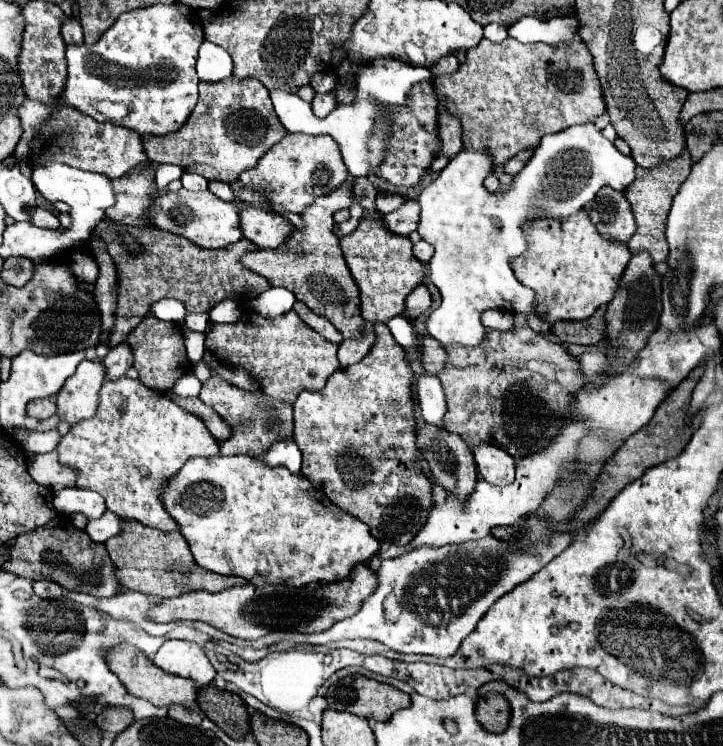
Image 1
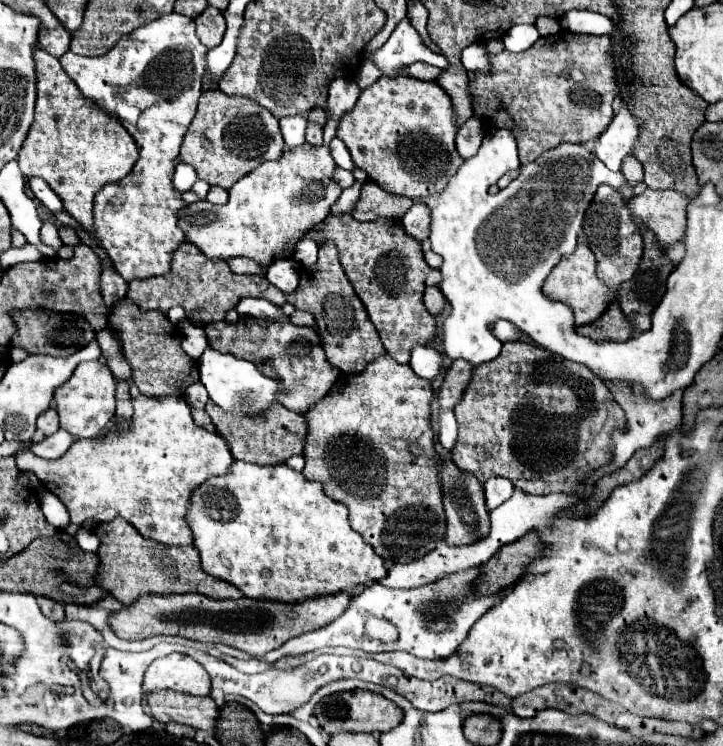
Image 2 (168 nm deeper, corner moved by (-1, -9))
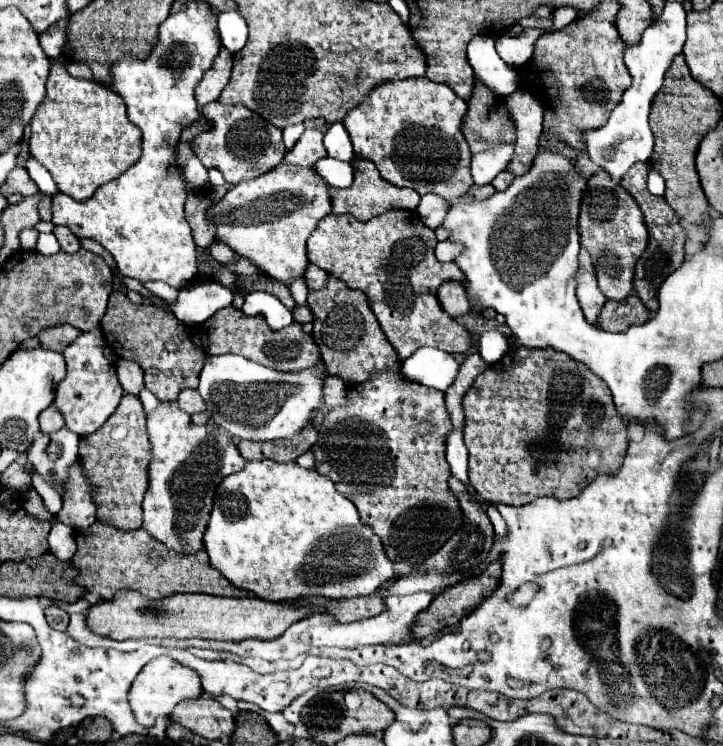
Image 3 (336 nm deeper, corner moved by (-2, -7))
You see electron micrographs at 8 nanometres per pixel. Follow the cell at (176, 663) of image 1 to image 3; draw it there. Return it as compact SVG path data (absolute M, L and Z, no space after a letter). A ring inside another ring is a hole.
M162 655L154 661L150 661L140 673L138 679L134 679L134 687L130 687L130 707L134 711L136 721L142 727L154 727L158 717L168 719L174 705L186 699L196 699L202 693L202 685L200 685L200 677L196 671L180 665L178 661Z

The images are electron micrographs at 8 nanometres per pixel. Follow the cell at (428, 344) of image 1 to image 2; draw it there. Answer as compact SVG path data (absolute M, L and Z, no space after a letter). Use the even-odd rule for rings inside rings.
M453 361L451 369L445 373L441 389L437 391L437 399L443 409L453 409L457 405L457 401L463 395L463 389L471 379L471 369L473 367L467 361Z

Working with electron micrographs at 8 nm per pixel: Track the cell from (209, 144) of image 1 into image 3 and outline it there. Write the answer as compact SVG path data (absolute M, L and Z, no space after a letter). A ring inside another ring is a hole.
M212 101L200 109L200 115L208 121L210 129L194 139L194 153L206 169L218 169L230 185L260 177L282 163L286 153L282 131L244 105L224 105L220 101Z

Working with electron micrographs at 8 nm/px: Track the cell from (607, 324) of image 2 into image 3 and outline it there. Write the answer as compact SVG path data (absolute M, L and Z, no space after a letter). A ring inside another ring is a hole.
M630 295L626 301L606 301L598 327L604 331L626 331L630 325L646 323L650 317L650 311L642 305L638 295Z

